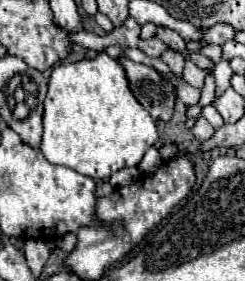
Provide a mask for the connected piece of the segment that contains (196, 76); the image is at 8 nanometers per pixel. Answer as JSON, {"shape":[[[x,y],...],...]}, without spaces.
{"shape":[[[186,62],[184,64],[184,80],[188,82],[188,84],[192,84],[192,86],[196,86],[196,88],[202,88],[202,84],[204,84],[204,76],[206,76],[206,72],[204,70],[200,70],[194,62]]]}

